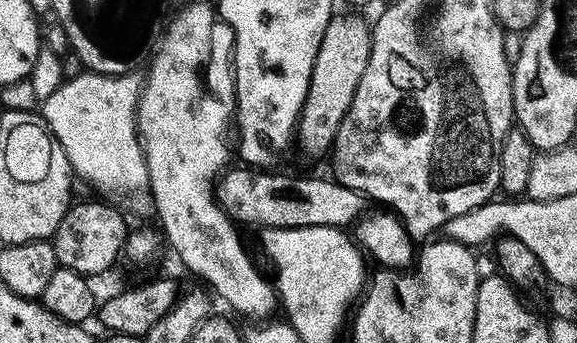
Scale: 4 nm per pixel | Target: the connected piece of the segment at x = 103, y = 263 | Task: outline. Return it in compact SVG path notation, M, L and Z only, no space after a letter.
M77 202L70 205L59 228L51 239L55 248L58 266L66 266L86 276L101 274L113 266L113 261L122 255L127 229L125 218L113 206L105 202Z

